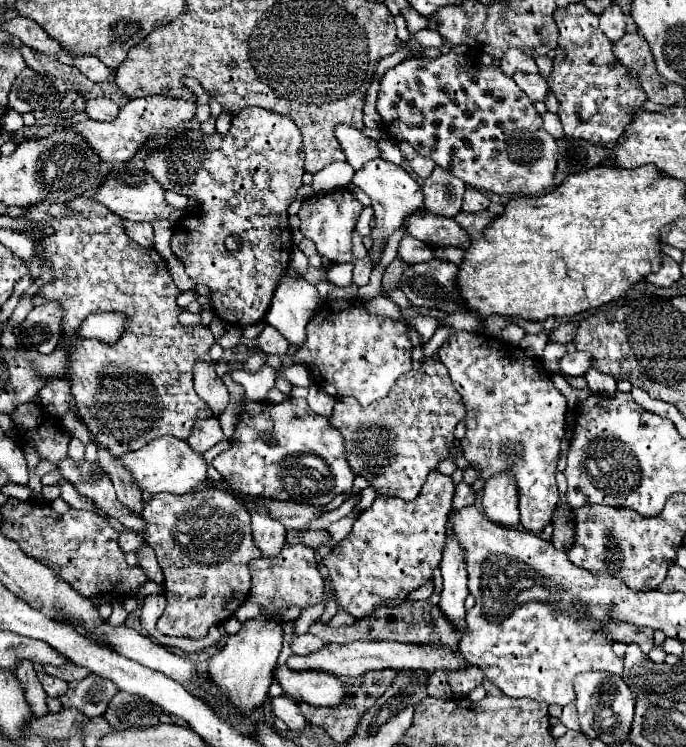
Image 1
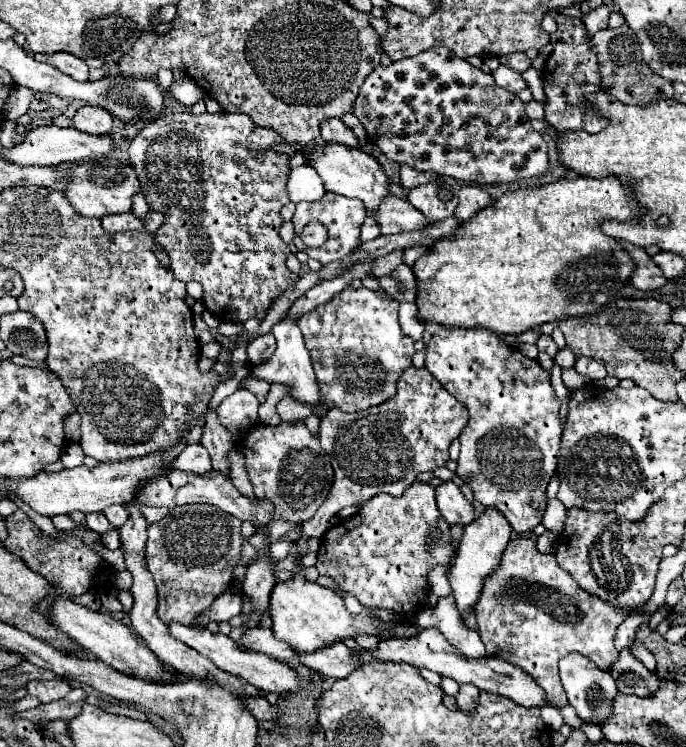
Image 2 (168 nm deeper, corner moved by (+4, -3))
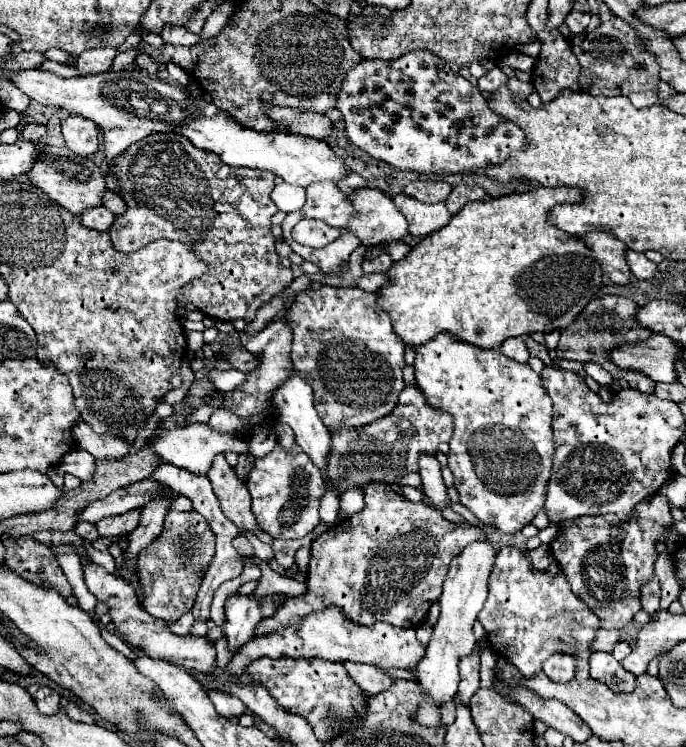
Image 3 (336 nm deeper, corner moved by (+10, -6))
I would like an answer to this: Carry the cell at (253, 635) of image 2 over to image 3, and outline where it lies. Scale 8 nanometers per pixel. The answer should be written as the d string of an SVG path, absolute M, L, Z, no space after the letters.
M220 637L220 639L216 641L216 663L218 663L218 667L220 667L220 669L224 669L224 667L226 667L226 663L230 663L230 661L232 661L234 653L236 653L236 651L228 649L228 643L226 643L226 639L224 639L224 637Z

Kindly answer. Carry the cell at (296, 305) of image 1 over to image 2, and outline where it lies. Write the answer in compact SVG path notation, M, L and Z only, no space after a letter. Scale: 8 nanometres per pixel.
M282 318L282 322L278 322L274 326L272 334L274 334L274 338L278 342L276 344L276 352L264 364L254 366L248 376L264 380L268 384L284 384L286 388L290 388L290 396L294 400L310 406L314 410L314 414L316 414L316 410L320 406L320 388L318 388L316 376L314 376L314 368L312 368L312 362L310 362L310 354L306 352L306 346L304 346L304 340L302 340L302 332L300 332L298 324L292 322L292 320Z

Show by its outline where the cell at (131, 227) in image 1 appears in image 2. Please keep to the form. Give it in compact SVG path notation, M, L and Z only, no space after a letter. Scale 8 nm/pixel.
M124 212L124 214L112 214L112 216L104 216L102 220L102 228L110 234L116 232L126 232L126 230L142 230L142 222L132 214L132 212Z

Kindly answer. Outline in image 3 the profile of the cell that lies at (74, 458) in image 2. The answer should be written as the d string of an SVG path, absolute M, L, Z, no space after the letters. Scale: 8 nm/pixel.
M84 449L68 451L60 465L66 473L72 473L82 481L88 481L94 475L94 469L96 469L92 455L88 455L88 451L84 451Z

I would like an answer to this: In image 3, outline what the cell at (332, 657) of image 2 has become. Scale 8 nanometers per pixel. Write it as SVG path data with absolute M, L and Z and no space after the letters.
M342 661L342 665L348 671L350 679L368 695L380 693L392 685L392 679L384 675L378 667L366 663L352 663L352 661Z

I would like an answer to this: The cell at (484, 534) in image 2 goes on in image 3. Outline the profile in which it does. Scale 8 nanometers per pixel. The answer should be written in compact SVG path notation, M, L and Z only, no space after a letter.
M478 541L478 543L470 543L450 563L450 571L444 579L444 591L438 601L442 611L440 611L438 623L434 625L434 635L430 639L430 645L426 647L424 659L420 659L420 663L418 663L418 681L424 687L424 691L428 693L428 699L424 699L420 703L420 709L416 715L416 721L422 725L428 725L428 727L440 725L440 715L438 715L440 703L454 699L454 695L458 691L458 681L460 681L458 659L468 655L476 645L476 639L472 635L472 625L486 603L488 579L490 579L494 561L496 561L496 549L492 547L492 543Z

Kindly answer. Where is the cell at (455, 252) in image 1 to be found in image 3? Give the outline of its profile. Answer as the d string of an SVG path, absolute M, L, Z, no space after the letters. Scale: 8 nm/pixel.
M396 241L396 243L388 243L388 247L386 249L390 249L390 251L386 251L394 261L402 261L408 253L410 253L410 245L404 245L402 241Z

